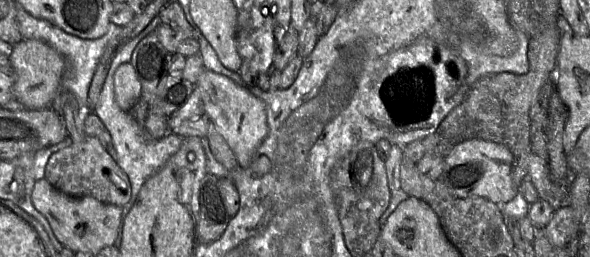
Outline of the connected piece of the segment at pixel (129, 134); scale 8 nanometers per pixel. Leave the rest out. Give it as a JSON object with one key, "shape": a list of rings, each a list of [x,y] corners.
{"shape":[[[156,16],[139,35],[124,43],[117,49],[112,57],[109,71],[100,92],[97,104],[92,108],[92,111],[98,115],[106,129],[109,131],[116,151],[116,162],[126,173],[130,181],[132,194],[129,202],[122,207],[121,221],[123,221],[123,218],[125,218],[131,210],[145,181],[158,171],[166,163],[170,156],[178,151],[183,140],[183,138],[171,132],[160,139],[152,138],[129,112],[125,112],[119,107],[114,95],[114,75],[117,68],[121,64],[129,63],[131,61],[131,57],[136,46],[160,24],[161,21],[159,17]]]}

